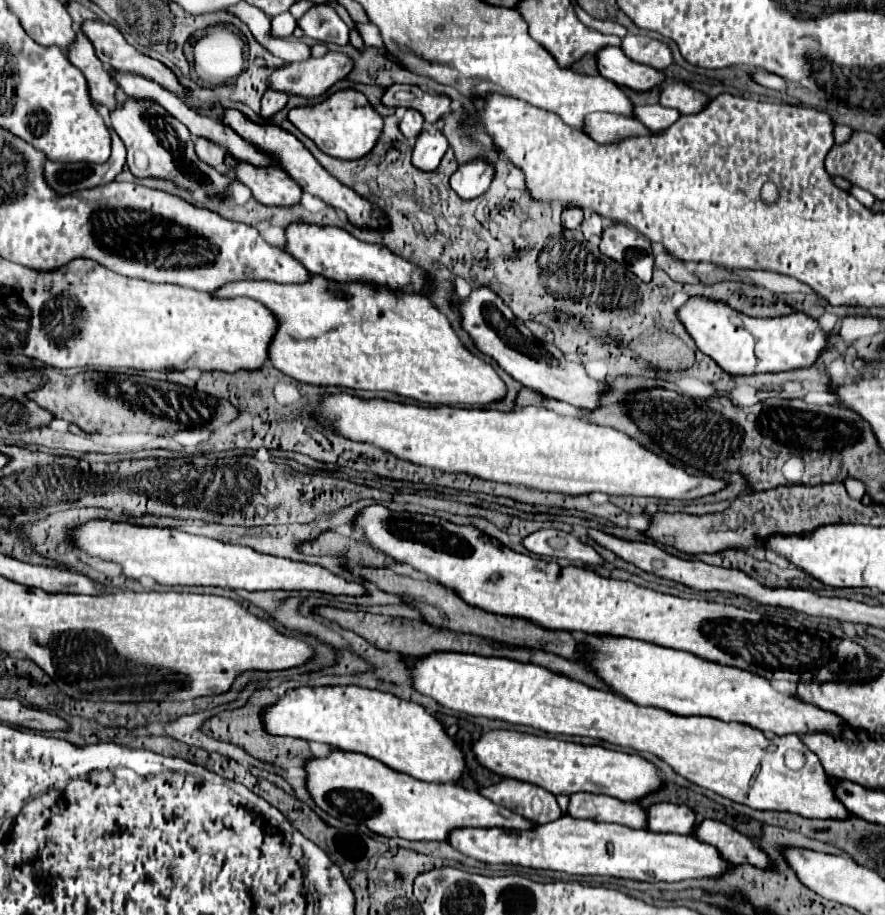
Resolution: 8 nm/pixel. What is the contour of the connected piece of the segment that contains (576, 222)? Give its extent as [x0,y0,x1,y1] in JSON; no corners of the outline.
[561,208,583,230]

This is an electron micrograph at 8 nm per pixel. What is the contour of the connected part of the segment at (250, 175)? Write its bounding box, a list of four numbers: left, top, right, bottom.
[237,162,303,206]

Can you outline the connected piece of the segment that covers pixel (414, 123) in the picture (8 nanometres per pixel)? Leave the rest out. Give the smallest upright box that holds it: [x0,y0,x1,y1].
[399,110,423,140]

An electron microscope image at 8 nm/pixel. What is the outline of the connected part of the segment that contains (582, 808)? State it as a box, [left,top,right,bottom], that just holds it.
[567,794,647,828]

